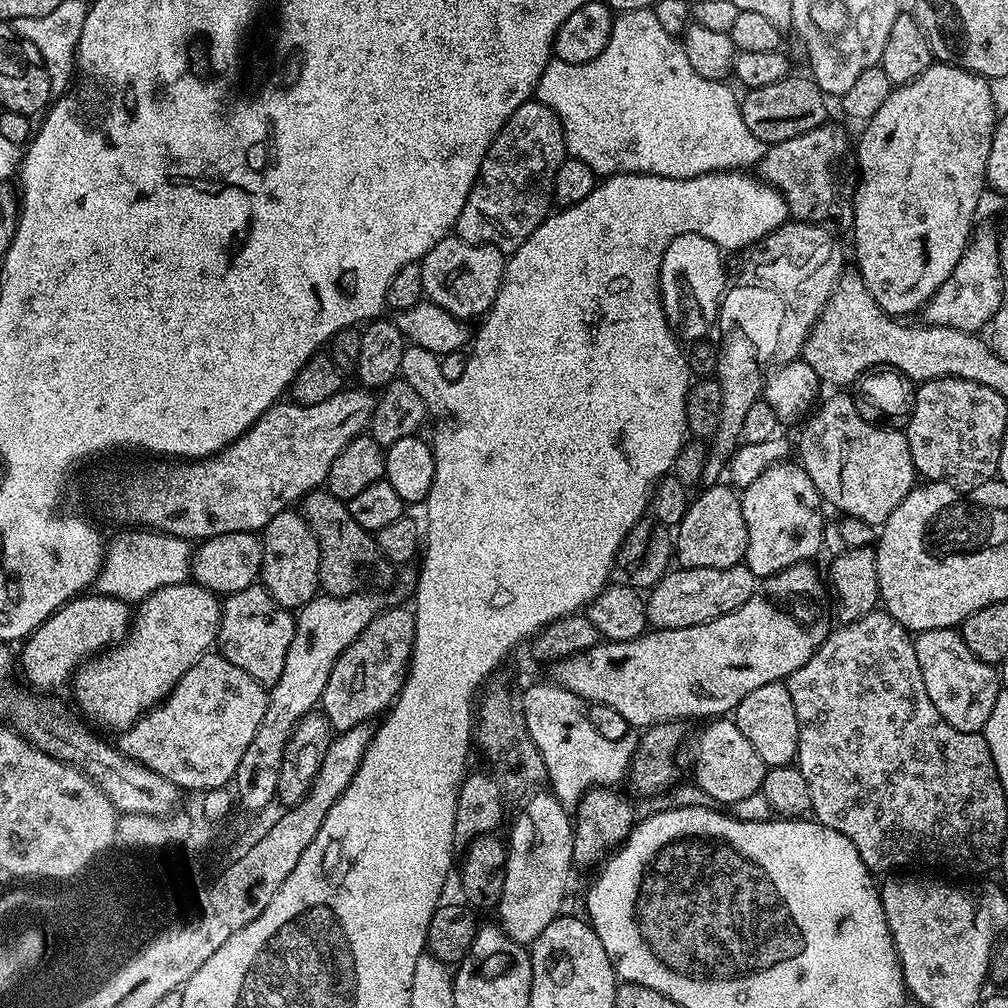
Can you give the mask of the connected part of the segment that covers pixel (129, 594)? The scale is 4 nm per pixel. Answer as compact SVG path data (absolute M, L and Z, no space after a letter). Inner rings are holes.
M120 530L113 540L109 539L104 554L104 564L96 575L95 591L102 596L139 602L166 586L183 584L192 574L194 548L189 541L169 532L155 530Z

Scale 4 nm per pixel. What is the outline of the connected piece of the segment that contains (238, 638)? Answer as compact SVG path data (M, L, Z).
M257 582L246 586L246 590L238 590L223 597L216 644L219 655L234 662L238 670L246 670L246 674L250 674L250 678L259 684L271 686L278 682L278 678L282 678L286 650L290 648L295 629L295 615L276 604L263 584Z

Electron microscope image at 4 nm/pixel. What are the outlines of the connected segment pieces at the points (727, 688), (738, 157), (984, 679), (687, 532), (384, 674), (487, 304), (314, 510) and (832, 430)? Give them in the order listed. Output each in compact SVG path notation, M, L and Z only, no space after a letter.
M808 562L795 564L786 570L774 573L772 576L763 577L763 579L759 581L756 591L750 594L750 598L746 602L742 602L742 606L738 606L738 610L734 610L730 614L722 614L710 622L702 622L698 626L686 626L685 628L658 628L648 630L645 631L644 635L634 638L633 640L627 640L626 642L614 642L613 640L601 642L593 646L590 650L579 652L573 656L567 656L564 660L557 660L551 665L551 679L566 690L572 691L574 695L580 696L585 702L611 706L614 710L618 710L618 714L622 714L622 718L626 718L626 722L633 729L640 728L639 730L647 730L653 728L655 724L685 722L684 720L701 719L700 721L703 721L705 718L723 717L725 714L731 713L742 702L742 698L746 698L746 694L750 694L750 690L758 690L758 686L766 686L770 682L787 681L788 677L794 674L794 670L804 668L806 662L810 662L810 658L816 653L818 646L822 646L822 642L827 638L830 631L830 623L828 624L830 612L829 609L828 612L824 609L826 584L822 579L821 573L819 576L819 574L811 568L812 566L813 565Z
M643 8L642 10L630 10L621 12L613 19L610 38L606 42L606 50L598 54L585 64L567 64L564 60L555 58L549 60L542 78L538 82L534 96L541 104L551 108L553 114L559 118L560 125L564 131L564 146L567 155L574 160L586 162L590 170L596 173L597 177L607 178L616 176L620 172L641 172L651 176L661 176L662 178L674 178L675 180L689 180L702 174L711 172L731 172L733 170L743 169L744 164L759 165L760 160L764 157L765 145L750 130L746 130L746 122L742 122L740 113L740 100L730 89L727 88L724 80L707 80L690 66L690 58L686 58L684 45L677 37L672 36L658 23L655 11L652 8Z
M958 646L958 656L962 660L950 660L950 668L946 672L934 674L932 680L928 674L928 678L922 678L922 682L928 682L926 694L930 694L930 702L934 702L947 724L952 724L954 730L959 732L980 732L990 718L990 710L994 710L994 702L1002 691L1002 681L993 665L982 662L977 656L970 660L969 655L968 648L962 648L960 652Z
M724 482L705 487L703 491L697 500L695 497L689 503L682 522L675 525L675 563L681 568L729 568L741 563L748 545L748 531L740 496Z
M387 608L376 613L330 670L320 704L322 715L332 723L337 733L371 721L371 716L379 717L395 700L404 682L408 661L412 658L416 618L409 609L407 612L404 608Z
M449 234L439 240L419 261L423 295L442 310L463 322L483 317L492 307L500 284L504 281L505 253L489 244L468 244Z
M327 490L309 492L302 501L302 515L318 538L320 586L327 595L354 596L375 580L380 584L391 582L393 565L380 555L373 533L354 522L345 501L334 498Z
M851 395L832 396L803 421L798 463L814 482L825 505L833 504L844 516L883 526L894 506L917 483L908 437L899 427L871 424L854 406Z

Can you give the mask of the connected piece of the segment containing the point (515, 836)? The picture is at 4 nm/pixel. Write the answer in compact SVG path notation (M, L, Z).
M536 790L531 793L533 794L532 797L529 798L528 801L525 802L524 805L520 808L520 813L517 814L516 817L512 820L512 829L509 830L508 836L506 835L506 847L508 850L508 861L506 862L506 870L504 871L504 885L502 886L502 898L500 899L499 905L498 905L498 912L501 912L504 916L512 916L512 928L510 927L510 935L512 937L512 940L514 942L518 942L519 944L523 944L525 946L530 946L532 943L535 942L535 940L538 938L538 934L542 934L542 930L546 930L546 926L550 926L550 922L554 922L557 918L557 916L561 915L562 909L560 908L564 904L564 895L568 892L568 875L571 874L572 868L574 869L574 861L572 858L572 851L574 850L574 820L573 817L570 815L569 809L565 808L562 802L559 801L559 798L556 797L555 793L553 793L551 790L545 790L545 792L538 792L542 790Z

